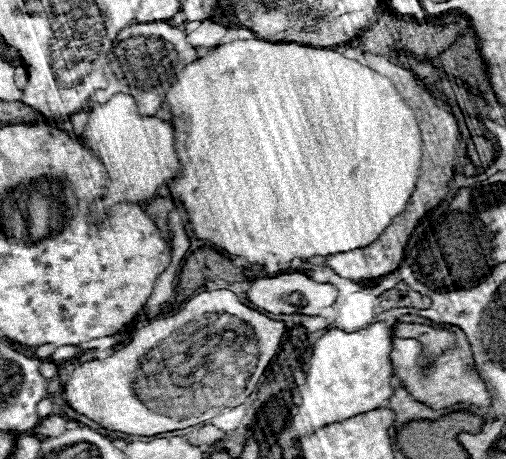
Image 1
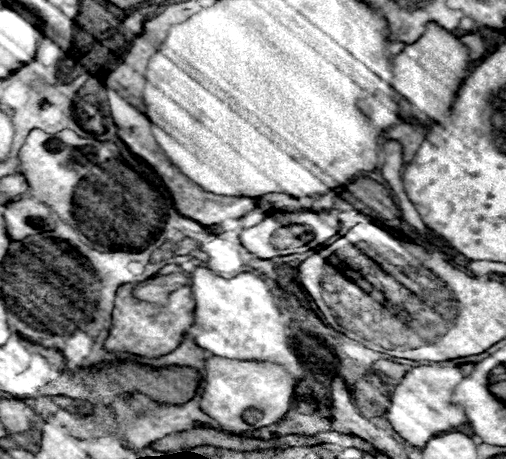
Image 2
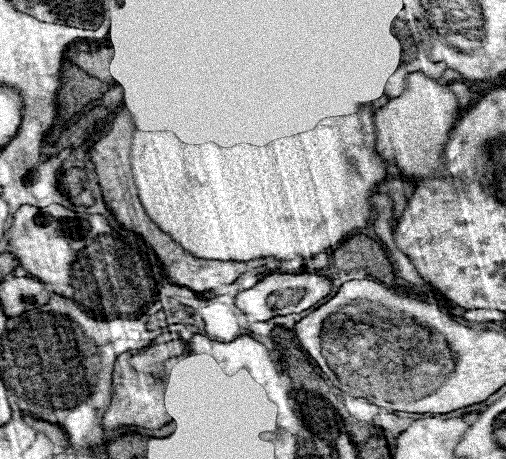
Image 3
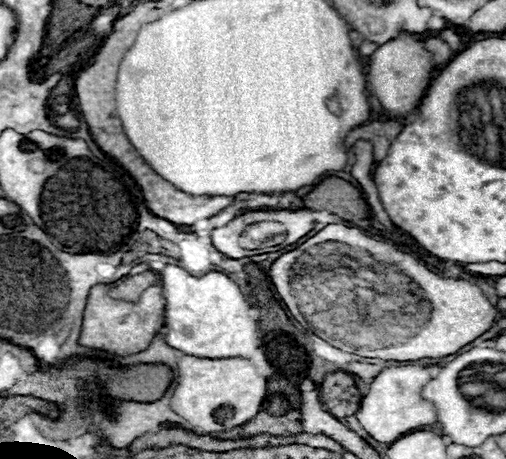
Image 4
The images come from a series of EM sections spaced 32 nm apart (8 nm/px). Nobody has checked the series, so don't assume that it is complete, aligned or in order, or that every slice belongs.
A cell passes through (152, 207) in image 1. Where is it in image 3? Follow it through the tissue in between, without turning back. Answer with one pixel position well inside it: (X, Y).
(400, 191)

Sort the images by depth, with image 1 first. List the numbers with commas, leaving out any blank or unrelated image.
1, 3, 2, 4

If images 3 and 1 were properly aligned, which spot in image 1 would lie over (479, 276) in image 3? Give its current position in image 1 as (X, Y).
(92, 305)

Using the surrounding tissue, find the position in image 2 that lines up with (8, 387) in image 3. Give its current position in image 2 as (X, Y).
(7, 310)

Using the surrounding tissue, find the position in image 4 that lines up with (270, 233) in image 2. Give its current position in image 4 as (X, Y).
(240, 233)

